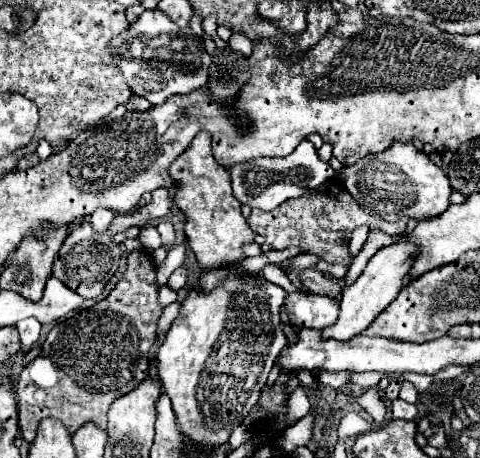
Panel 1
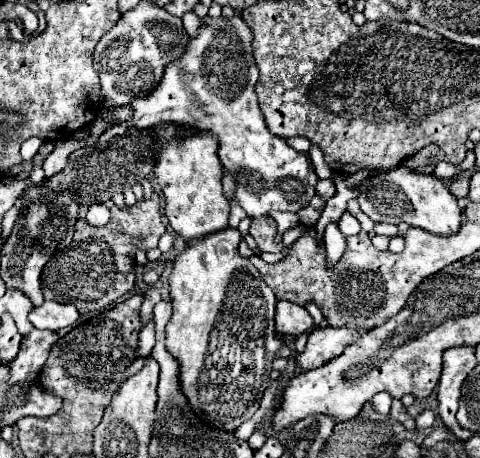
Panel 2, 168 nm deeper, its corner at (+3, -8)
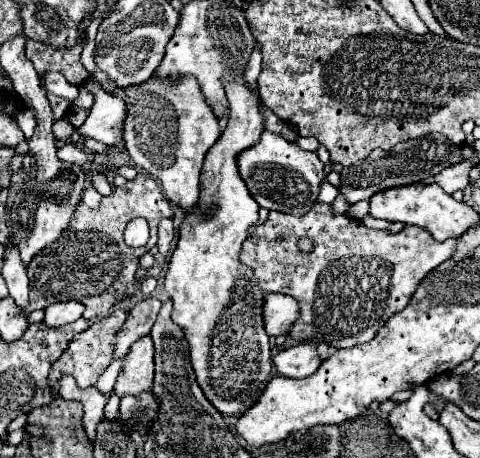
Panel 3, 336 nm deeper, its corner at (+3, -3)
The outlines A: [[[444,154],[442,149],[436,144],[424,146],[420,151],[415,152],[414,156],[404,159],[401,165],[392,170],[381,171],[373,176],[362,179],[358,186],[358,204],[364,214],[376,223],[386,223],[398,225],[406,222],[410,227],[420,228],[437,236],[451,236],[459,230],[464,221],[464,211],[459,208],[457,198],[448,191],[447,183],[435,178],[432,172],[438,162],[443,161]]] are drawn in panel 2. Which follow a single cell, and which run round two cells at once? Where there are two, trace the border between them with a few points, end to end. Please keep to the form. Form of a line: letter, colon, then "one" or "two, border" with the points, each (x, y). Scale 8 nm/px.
A: two, border (401, 165), (403, 164), (415, 171), (431, 174)

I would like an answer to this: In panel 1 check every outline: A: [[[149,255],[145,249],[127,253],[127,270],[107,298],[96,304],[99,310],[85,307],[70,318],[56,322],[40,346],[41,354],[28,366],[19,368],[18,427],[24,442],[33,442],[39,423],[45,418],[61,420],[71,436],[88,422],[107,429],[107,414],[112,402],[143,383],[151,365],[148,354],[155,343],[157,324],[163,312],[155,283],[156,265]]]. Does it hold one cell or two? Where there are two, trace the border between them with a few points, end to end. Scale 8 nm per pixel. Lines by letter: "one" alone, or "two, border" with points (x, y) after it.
A: one

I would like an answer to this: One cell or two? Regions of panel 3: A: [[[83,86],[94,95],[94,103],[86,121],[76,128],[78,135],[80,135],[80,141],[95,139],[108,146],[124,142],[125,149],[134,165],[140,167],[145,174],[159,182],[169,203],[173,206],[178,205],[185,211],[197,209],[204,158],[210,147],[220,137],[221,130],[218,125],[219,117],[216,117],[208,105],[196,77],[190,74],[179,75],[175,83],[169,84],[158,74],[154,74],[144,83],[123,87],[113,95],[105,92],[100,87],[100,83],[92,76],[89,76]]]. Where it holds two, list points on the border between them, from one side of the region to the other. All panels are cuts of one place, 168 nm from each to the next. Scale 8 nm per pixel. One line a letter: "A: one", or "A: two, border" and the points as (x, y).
A: two, border (117, 92), (125, 106), (122, 122), (123, 141)

